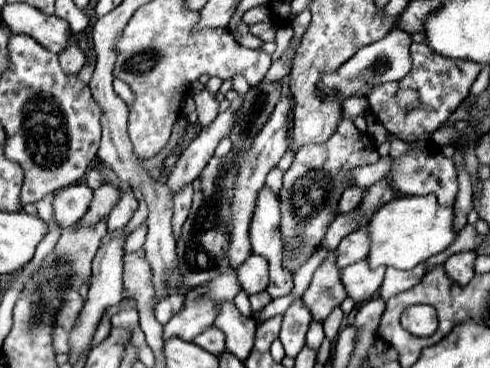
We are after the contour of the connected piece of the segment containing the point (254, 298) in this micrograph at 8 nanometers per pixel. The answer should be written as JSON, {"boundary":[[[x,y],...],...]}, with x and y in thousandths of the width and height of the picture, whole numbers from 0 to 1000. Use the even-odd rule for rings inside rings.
{"boundary":[[[541,788],[527,799],[510,802],[508,818],[512,823],[516,851],[522,851],[539,837],[553,818],[553,807]]]}

